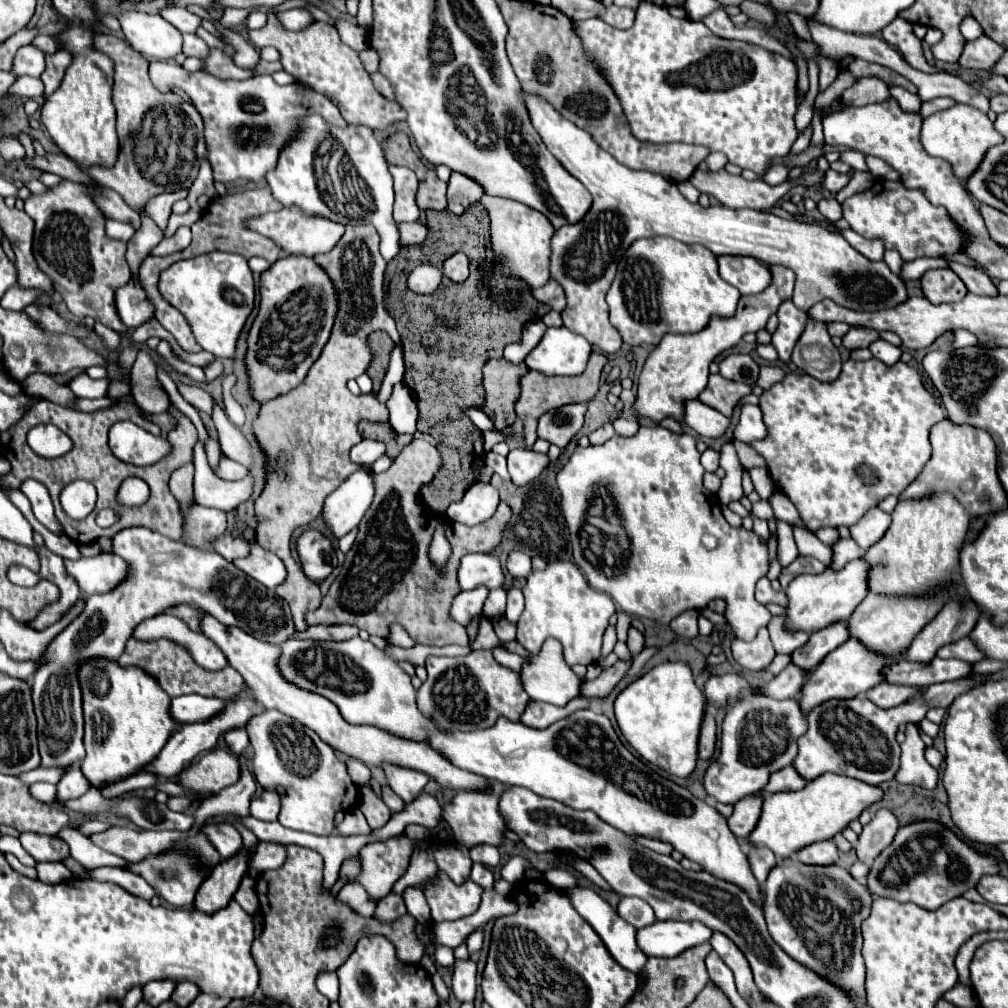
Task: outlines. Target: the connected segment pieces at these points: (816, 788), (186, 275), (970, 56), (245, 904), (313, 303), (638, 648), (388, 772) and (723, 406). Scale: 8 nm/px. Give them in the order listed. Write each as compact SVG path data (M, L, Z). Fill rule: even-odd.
M825 773L823 777L809 781L805 789L765 795L761 819L755 831L749 835L749 841L755 847L769 847L775 853L777 861L781 861L801 847L831 839L833 835L841 833L853 819L859 819L863 809L881 799L883 789L875 785L867 785L865 781L855 781L853 777L843 777L837 773Z
M205 253L173 263L161 273L161 295L189 321L197 343L219 359L235 359L237 339L255 307L255 283L247 259L237 253Z
M989 37L967 41L965 53L959 59L959 65L965 69L989 69L1003 55L1005 47L997 45Z
M245 877L233 897L247 913L257 913L259 911L259 903L257 903L257 895L255 895L255 881Z
M287 255L273 263L273 267L261 275L259 291L261 309L249 331L245 361L255 399L269 401L291 391L305 379L331 335L339 297L335 285L331 285L331 277L315 265L313 257L299 255Z
M630 627L627 633L627 647L631 651L631 655L639 655L645 647L645 637L641 631L637 631L634 627Z
M381 765L383 771L385 771L385 777L387 777L387 783L389 787L405 801L413 801L421 791L423 787L427 785L427 775L425 773L419 773L415 769L407 769L407 767L399 767L399 765Z
M709 375L709 383L705 387L705 391L699 395L699 399L717 409L719 413L723 413L725 417L733 415L735 405L751 393L751 385L745 383L735 383L735 381L727 381L721 375Z

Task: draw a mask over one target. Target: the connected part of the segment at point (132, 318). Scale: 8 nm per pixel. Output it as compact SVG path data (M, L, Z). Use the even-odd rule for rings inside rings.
M131 277L131 281L125 287L117 289L115 305L121 321L133 329L155 317L155 305L147 301L147 293L143 293L143 287L139 285L139 277Z

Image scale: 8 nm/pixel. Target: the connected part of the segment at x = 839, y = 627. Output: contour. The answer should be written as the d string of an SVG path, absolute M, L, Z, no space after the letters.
M837 621L835 625L827 625L827 629L819 629L811 635L807 645L799 647L793 653L793 663L799 665L801 669L813 669L817 667L827 653L837 649L841 643L849 639L849 629L847 621Z

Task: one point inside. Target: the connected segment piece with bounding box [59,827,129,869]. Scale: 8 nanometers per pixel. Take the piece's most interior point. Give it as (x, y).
(82, 848)

